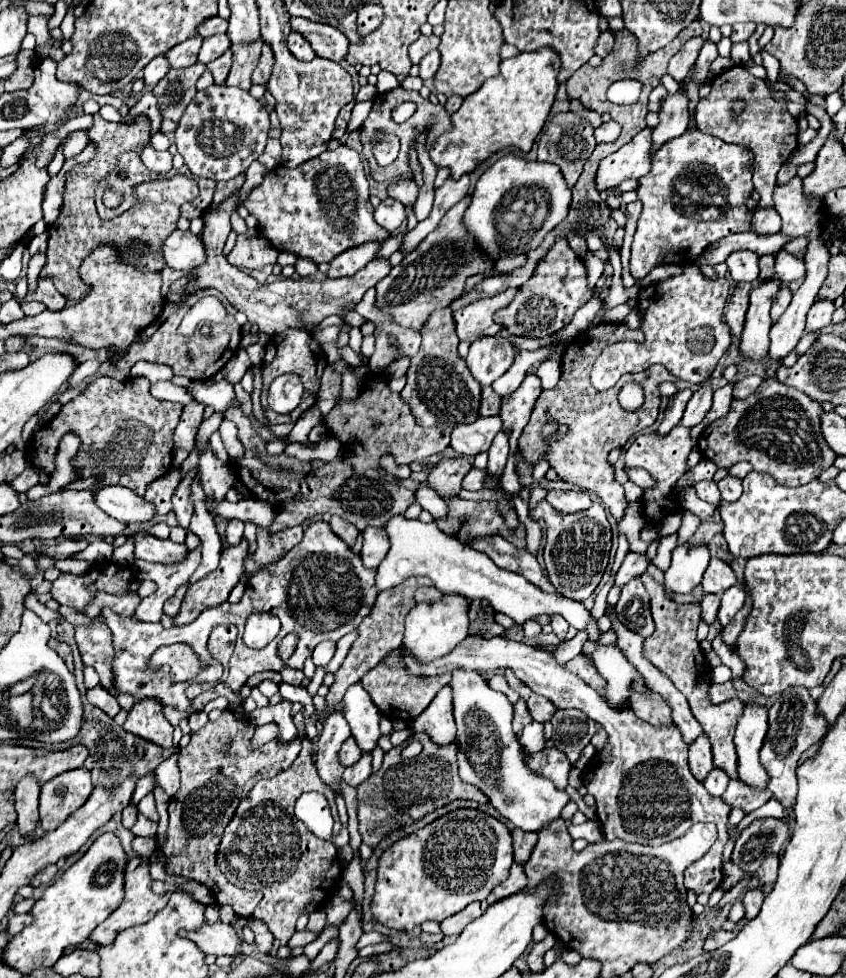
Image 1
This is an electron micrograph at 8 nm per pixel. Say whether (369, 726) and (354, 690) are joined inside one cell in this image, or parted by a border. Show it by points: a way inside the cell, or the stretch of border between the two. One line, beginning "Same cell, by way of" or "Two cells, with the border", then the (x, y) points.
Same cell, by way of (367, 721)

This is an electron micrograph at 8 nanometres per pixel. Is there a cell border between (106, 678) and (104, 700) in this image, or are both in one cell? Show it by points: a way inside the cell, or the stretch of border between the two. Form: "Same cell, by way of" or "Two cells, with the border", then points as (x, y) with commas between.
Two cells, with the border (100, 686), (103, 689), (109, 690), (109, 693), (112, 693), (113, 697), (117, 698), (122, 710)

